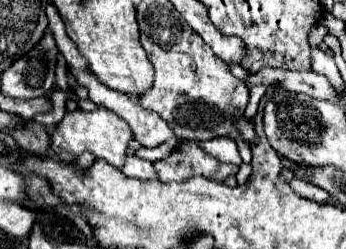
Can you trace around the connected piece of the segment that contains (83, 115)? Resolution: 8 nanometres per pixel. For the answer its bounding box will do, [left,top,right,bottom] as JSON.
[50,106,134,168]

